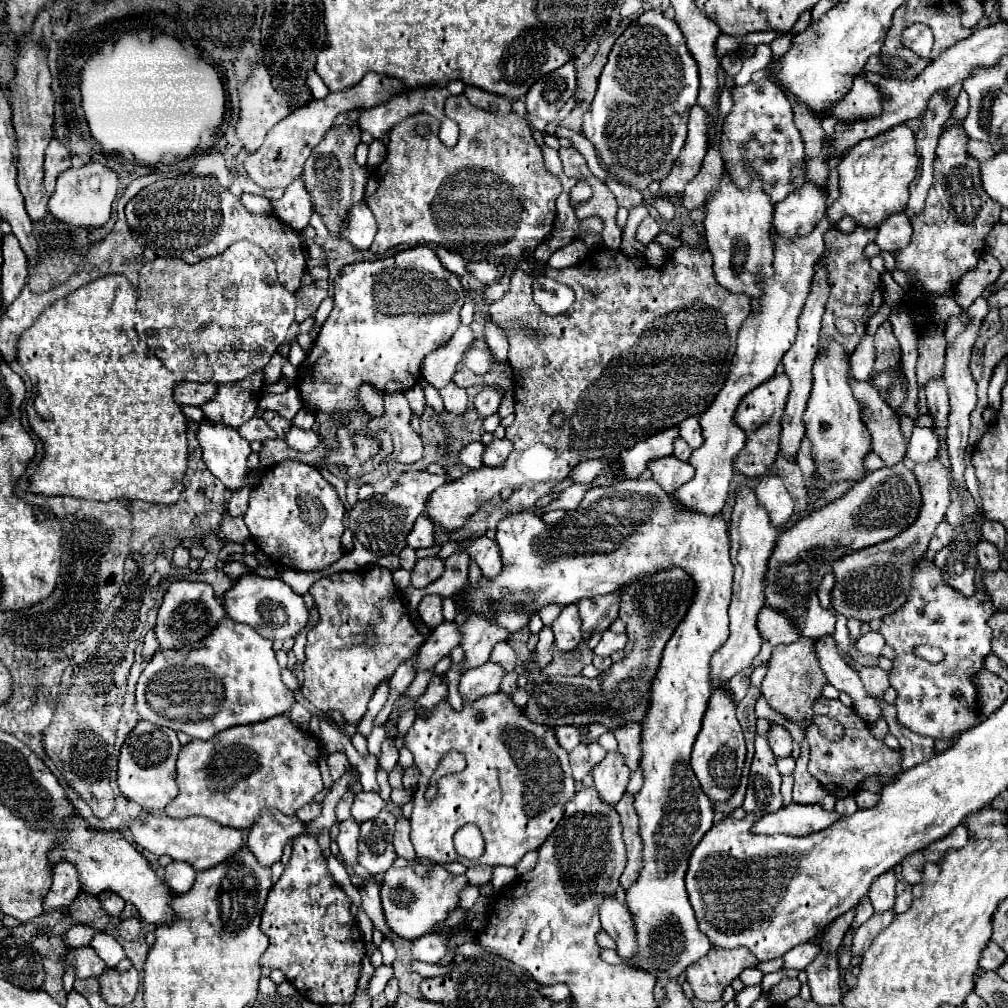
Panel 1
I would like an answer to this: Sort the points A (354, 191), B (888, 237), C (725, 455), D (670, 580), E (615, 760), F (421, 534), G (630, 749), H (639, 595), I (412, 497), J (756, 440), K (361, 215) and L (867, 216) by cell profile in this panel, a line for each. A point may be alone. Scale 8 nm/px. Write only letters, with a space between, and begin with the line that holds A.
A
B
C
D H
E
F
G
I
J
K
L

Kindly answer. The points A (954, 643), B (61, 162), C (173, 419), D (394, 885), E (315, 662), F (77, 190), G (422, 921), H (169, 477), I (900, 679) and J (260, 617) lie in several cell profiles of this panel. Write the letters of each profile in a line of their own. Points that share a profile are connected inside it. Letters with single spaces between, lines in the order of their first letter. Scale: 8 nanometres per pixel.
A I
B
C H
D G
E
F
J

